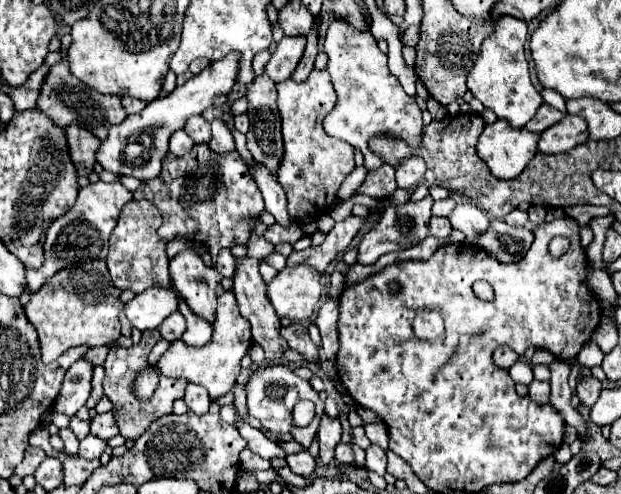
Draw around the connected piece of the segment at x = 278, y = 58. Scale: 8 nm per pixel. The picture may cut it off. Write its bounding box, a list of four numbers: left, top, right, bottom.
[265,36,305,82]

